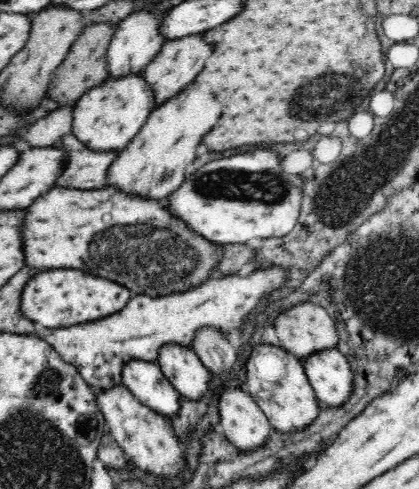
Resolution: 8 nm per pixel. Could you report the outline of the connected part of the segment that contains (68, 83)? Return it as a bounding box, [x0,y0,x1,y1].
[46,22,115,106]

